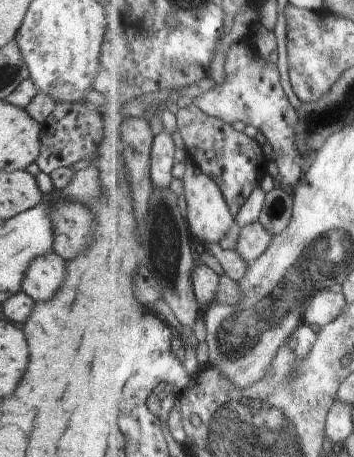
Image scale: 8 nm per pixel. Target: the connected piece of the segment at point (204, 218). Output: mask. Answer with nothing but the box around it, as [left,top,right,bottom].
[184,169,238,245]

